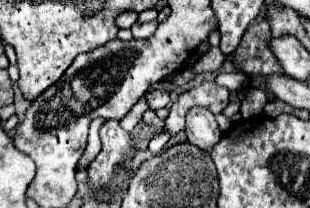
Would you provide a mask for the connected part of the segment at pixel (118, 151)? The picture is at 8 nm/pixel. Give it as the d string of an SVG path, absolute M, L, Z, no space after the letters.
M106 121L100 127L100 139L102 151L88 167L88 185L94 191L108 185L116 175L116 169L138 151L138 145L132 143L132 133L124 131L118 121Z

